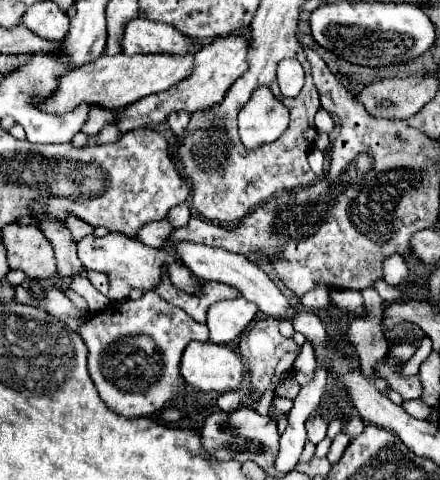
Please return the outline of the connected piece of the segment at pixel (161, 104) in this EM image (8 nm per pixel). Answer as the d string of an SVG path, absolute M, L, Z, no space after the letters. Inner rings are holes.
M226 35L226 37L218 37L210 43L206 43L198 53L196 53L196 71L180 81L178 85L156 93L156 95L148 95L136 103L132 103L124 113L116 113L116 123L120 127L122 133L136 129L136 127L146 127L152 123L162 123L168 113L172 111L200 111L200 109L208 109L216 103L220 103L220 99L224 97L224 93L228 91L228 87L232 85L232 81L236 81L242 73L248 71L248 61L246 61L246 53L250 49L250 39L246 35Z

